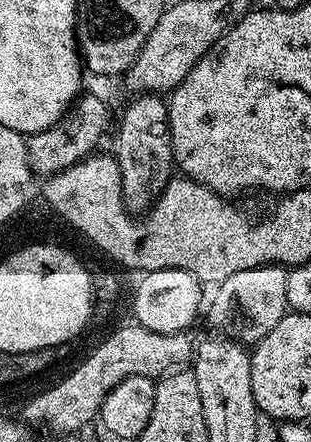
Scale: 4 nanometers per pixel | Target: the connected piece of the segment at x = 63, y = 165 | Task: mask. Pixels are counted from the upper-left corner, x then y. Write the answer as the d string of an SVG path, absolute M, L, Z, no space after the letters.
M81 94L72 104L64 118L59 119L54 127L27 136L28 164L37 176L55 175L72 167L80 160L88 158L97 150L100 138L108 131L108 107L96 95Z

